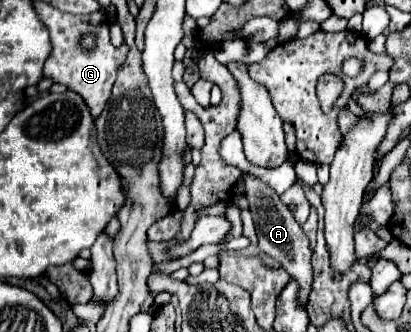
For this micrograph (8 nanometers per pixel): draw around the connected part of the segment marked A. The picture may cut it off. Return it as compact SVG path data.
M246 174L244 186L246 186L246 198L250 202L250 212L252 212L254 224L256 224L258 248L264 254L272 256L292 276L292 280L298 282L298 302L302 306L306 306L308 296L310 296L310 288L312 288L312 282L314 282L314 270L312 270L312 264L310 264L312 248L310 248L308 238L304 236L300 224L294 220L292 212L280 202L278 194L272 188L266 188L266 184L262 184L252 174Z

